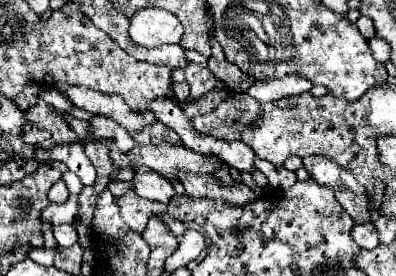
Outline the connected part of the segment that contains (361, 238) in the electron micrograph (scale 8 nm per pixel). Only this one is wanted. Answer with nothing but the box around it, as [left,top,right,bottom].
[351,222,379,250]

